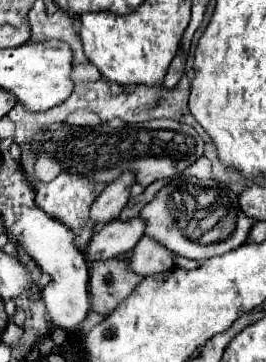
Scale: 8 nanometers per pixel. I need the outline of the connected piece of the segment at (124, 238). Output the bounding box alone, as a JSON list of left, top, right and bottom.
[87,216,145,260]

